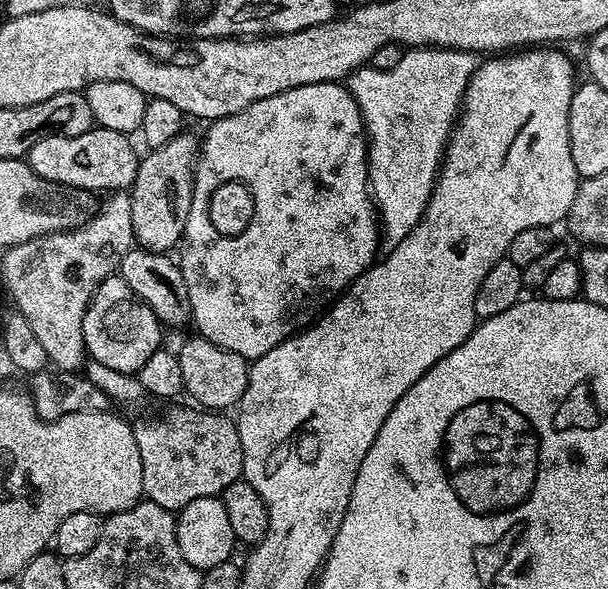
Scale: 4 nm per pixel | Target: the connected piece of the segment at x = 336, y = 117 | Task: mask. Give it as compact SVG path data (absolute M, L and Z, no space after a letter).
M326 82L323 84L308 84L307 86L295 86L289 92L271 94L271 98L266 100L256 100L251 102L249 108L239 110L239 114L234 116L224 116L223 119L210 123L209 140L200 141L199 163L193 171L193 204L190 206L190 213L187 214L186 228L183 237L183 247L185 246L185 260L183 259L183 271L187 282L187 298L193 307L191 317L192 327L202 336L207 338L215 346L223 346L235 354L246 358L256 358L267 354L275 346L279 346L281 340L287 339L291 334L298 331L299 326L305 326L314 319L315 314L329 307L330 303L337 299L338 295L345 291L346 287L353 283L354 279L361 275L362 271L369 267L370 263L376 261L379 256L379 221L376 211L371 210L371 197L369 195L369 157L363 154L363 125L361 123L361 112L353 103L353 96L347 90L346 85L341 82Z

